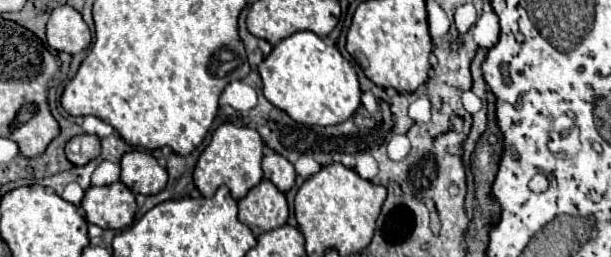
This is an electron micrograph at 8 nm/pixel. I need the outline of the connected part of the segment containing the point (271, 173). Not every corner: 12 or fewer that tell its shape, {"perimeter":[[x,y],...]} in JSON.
{"perimeter":[[278,152],[264,156],[264,178],[288,192],[296,170]]}

